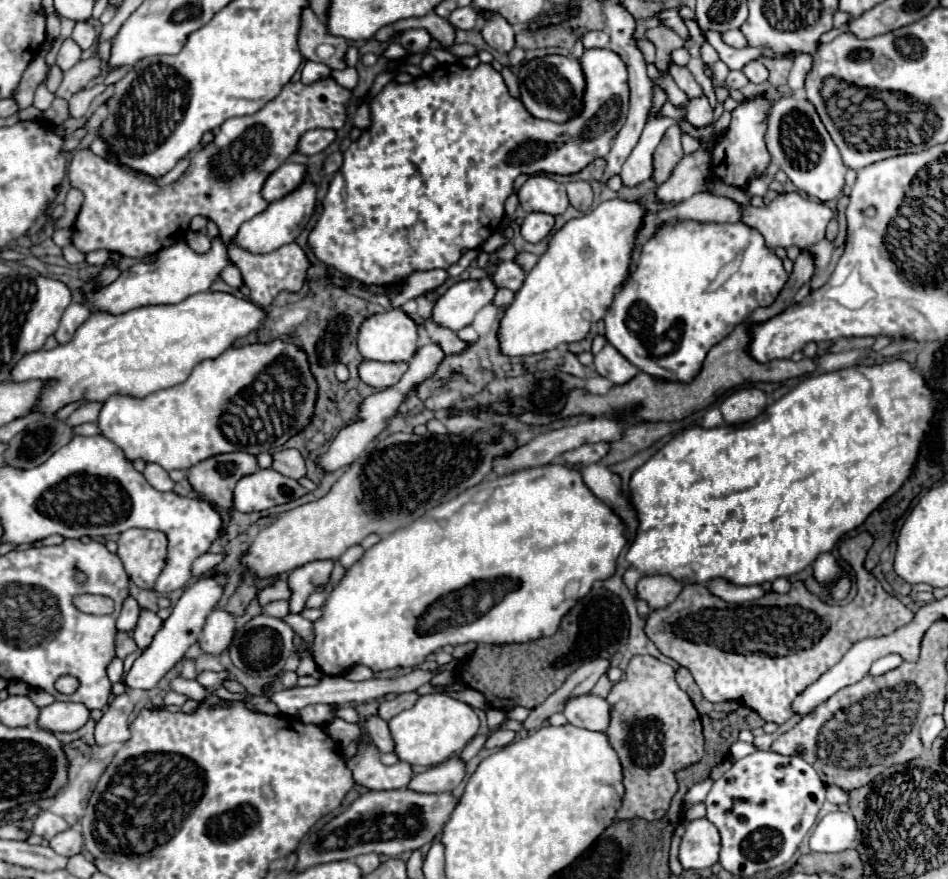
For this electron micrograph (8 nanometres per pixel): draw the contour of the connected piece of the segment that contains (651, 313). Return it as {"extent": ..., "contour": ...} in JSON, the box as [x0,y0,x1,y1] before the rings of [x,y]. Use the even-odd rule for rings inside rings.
{"extent":[604,221,788,381],"contour":[[[680,221],[674,225],[660,225],[654,237],[642,247],[638,267],[628,283],[616,293],[604,317],[606,339],[644,373],[666,381],[692,381],[710,347],[724,339],[758,305],[770,305],[786,281],[788,273],[784,271],[782,261],[764,245],[762,235],[744,223]],[[726,265],[730,267],[730,275],[724,283],[718,283],[720,269]]]}

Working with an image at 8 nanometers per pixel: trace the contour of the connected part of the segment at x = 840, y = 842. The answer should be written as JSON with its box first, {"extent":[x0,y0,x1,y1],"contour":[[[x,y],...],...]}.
{"extent":[810,811,858,853],"contour":[[[832,811],[826,813],[814,827],[810,835],[810,849],[820,853],[838,853],[852,847],[858,837],[856,819],[852,813]]]}

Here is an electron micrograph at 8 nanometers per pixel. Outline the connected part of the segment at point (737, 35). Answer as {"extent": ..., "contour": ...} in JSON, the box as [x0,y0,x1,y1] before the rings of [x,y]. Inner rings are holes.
{"extent":[722,29,746,47],"contour":[[[736,29],[736,31],[726,31],[724,35],[722,35],[722,39],[724,39],[724,43],[728,43],[730,47],[746,47],[746,37]]]}

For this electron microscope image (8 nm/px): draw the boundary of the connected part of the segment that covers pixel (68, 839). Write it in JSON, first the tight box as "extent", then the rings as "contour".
{"extent":[50,827,82,857],"contour":[[[70,827],[62,833],[58,833],[52,841],[50,841],[50,847],[58,853],[58,855],[64,855],[64,857],[72,857],[76,853],[82,851],[82,833],[78,827]]]}

